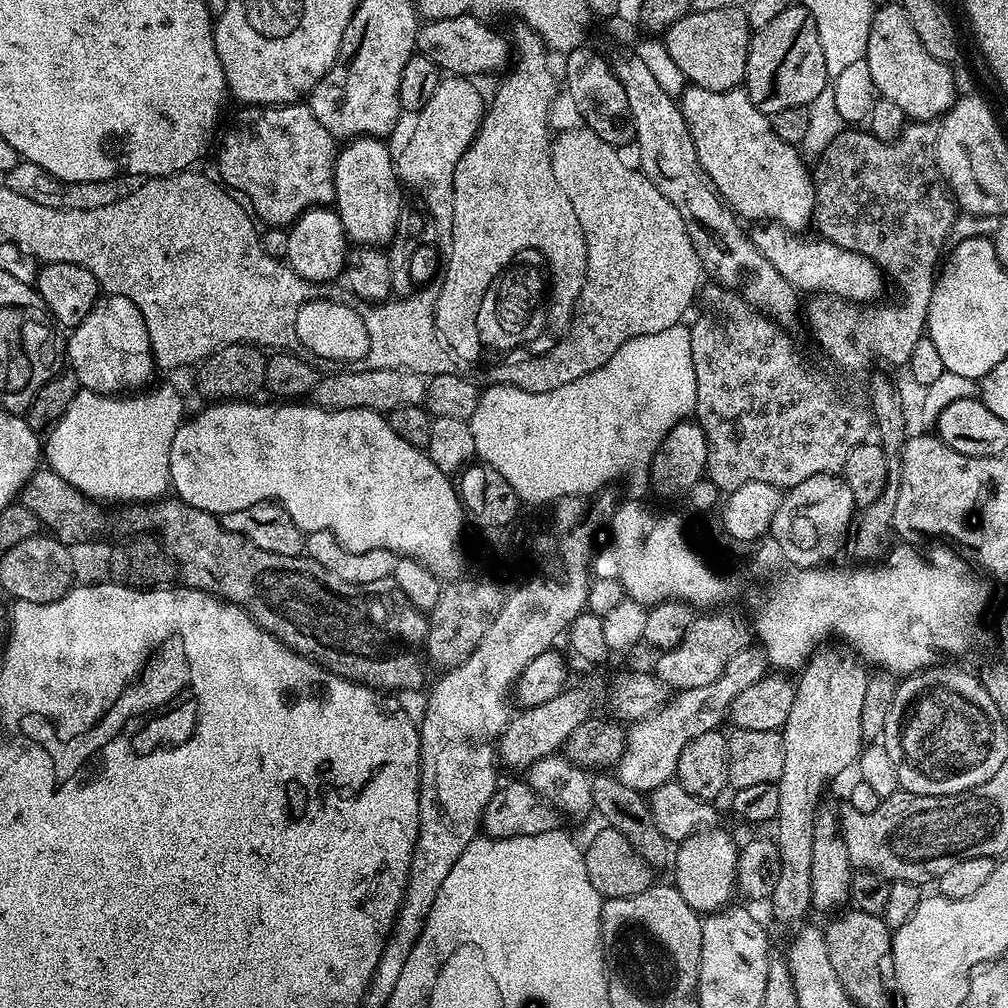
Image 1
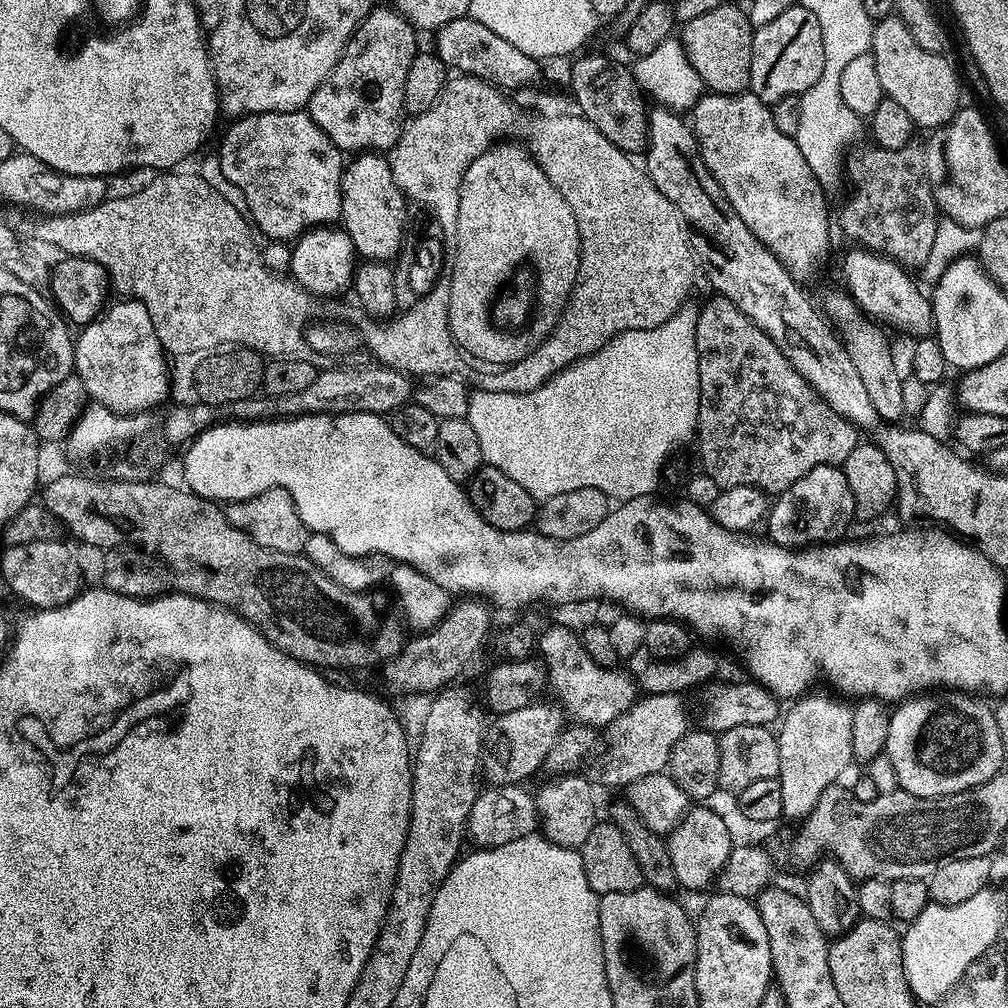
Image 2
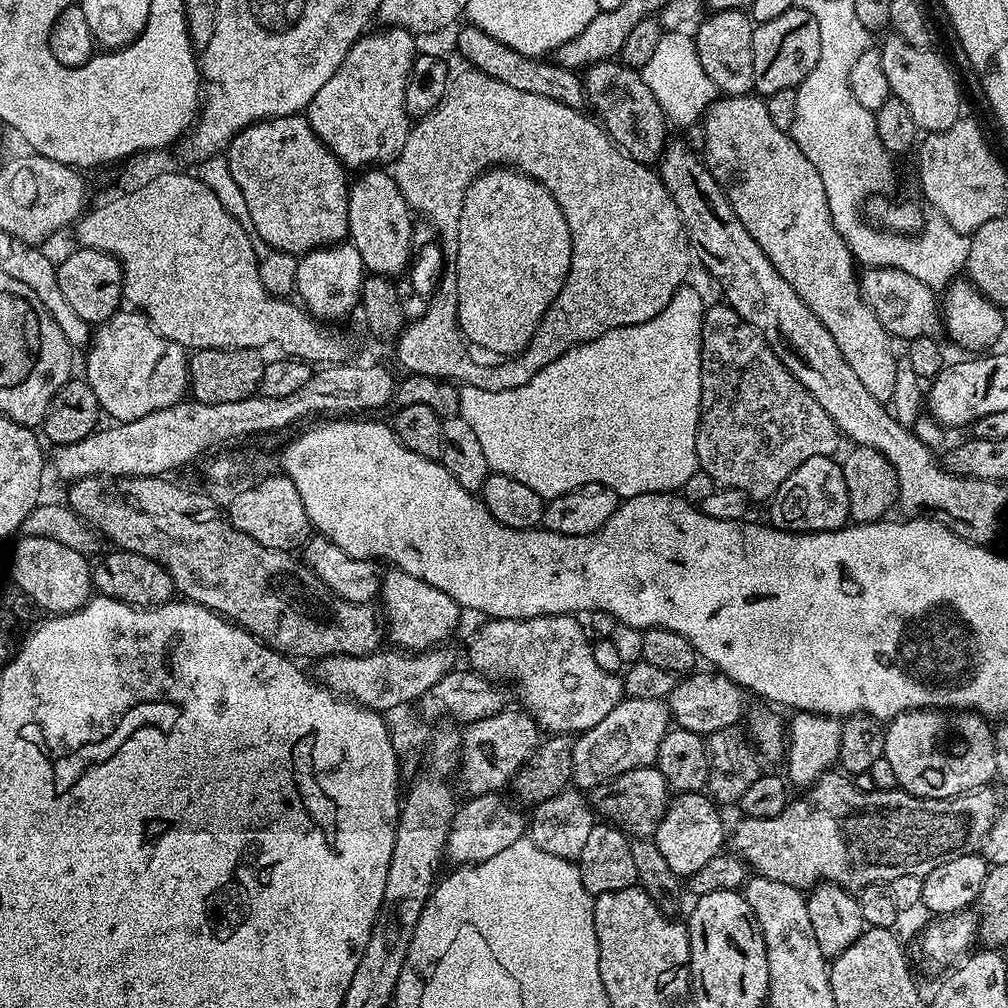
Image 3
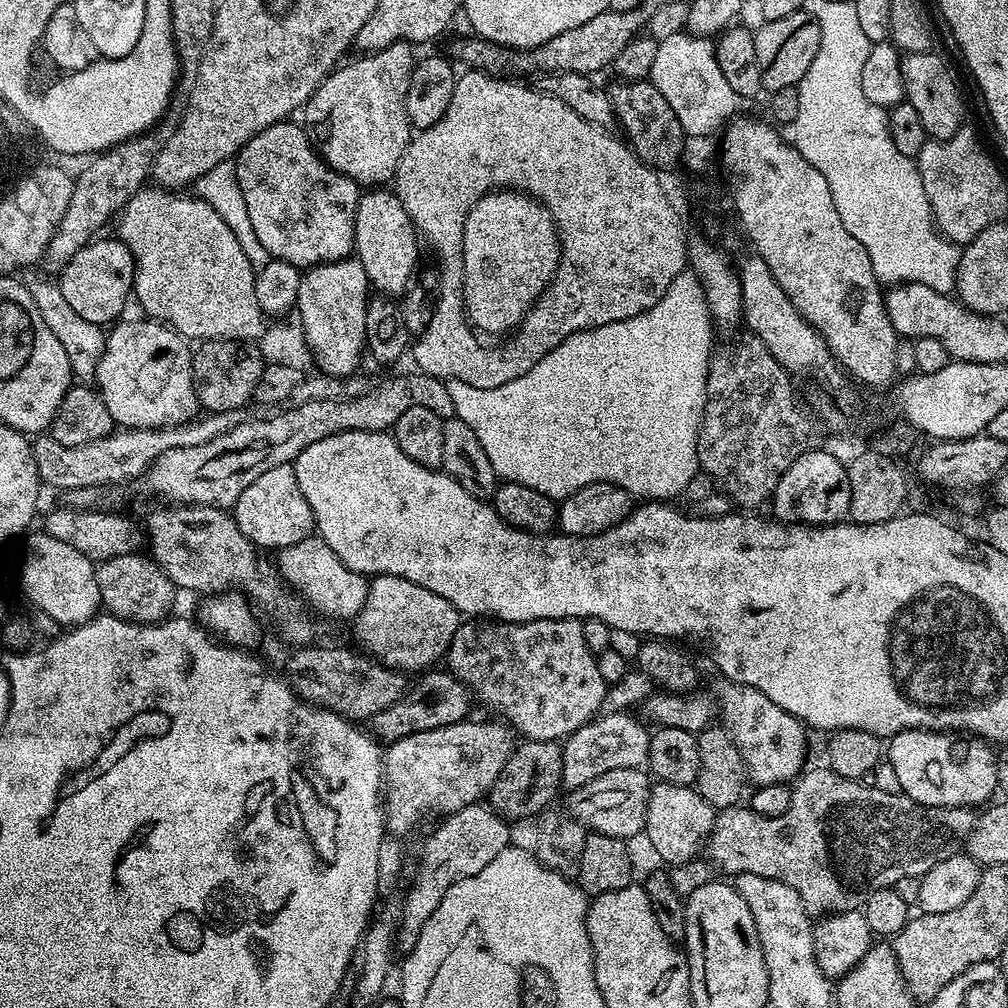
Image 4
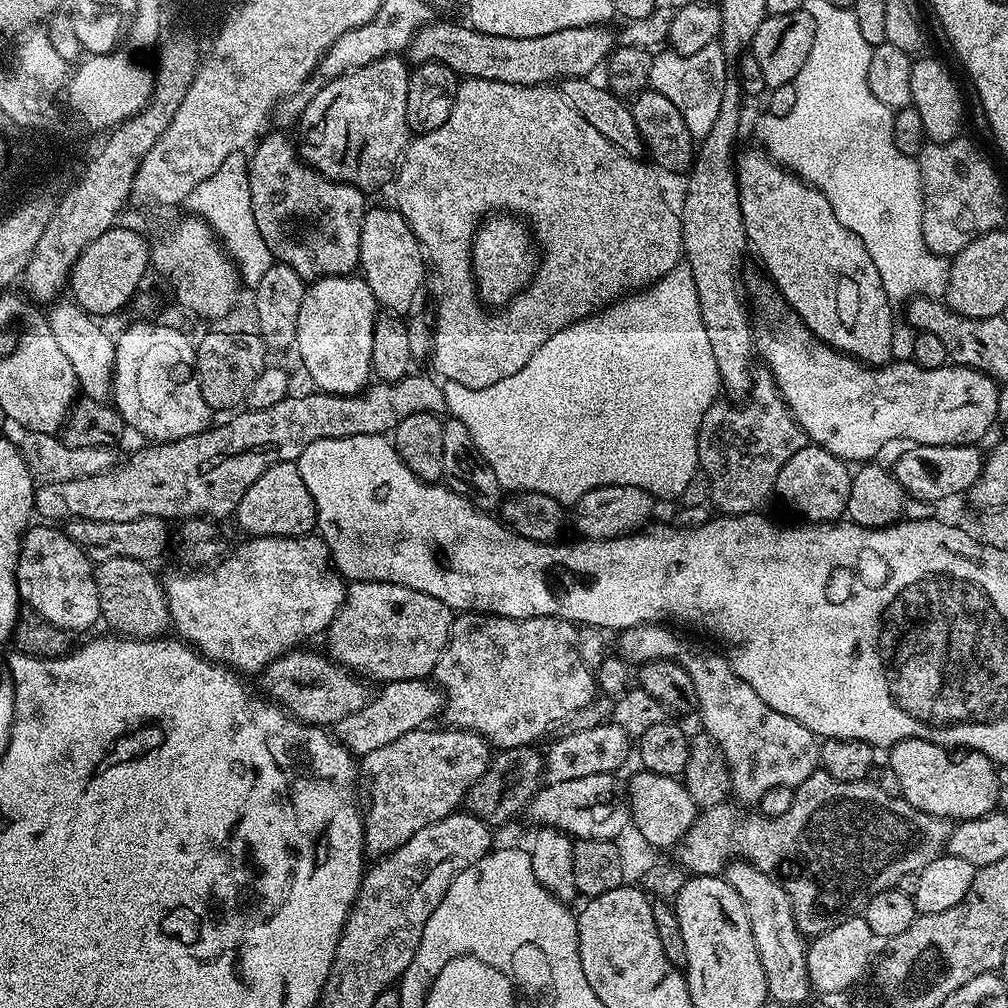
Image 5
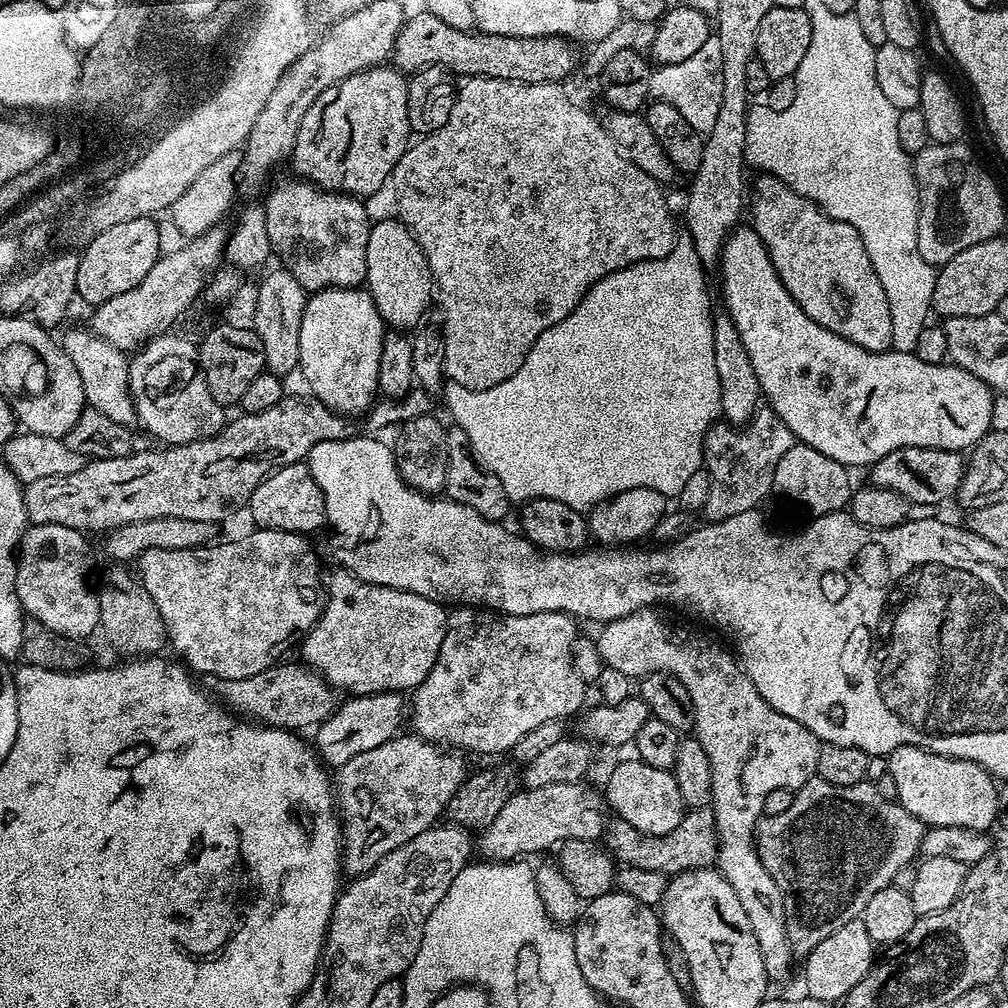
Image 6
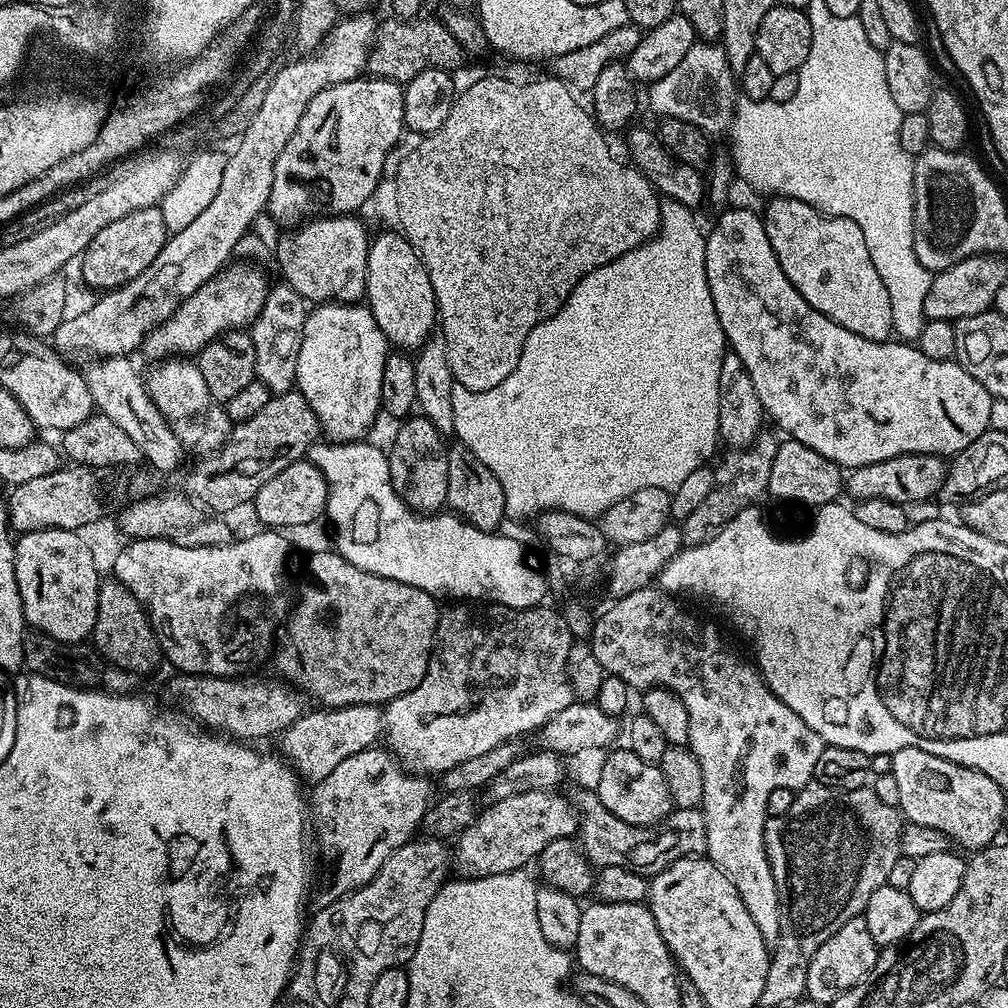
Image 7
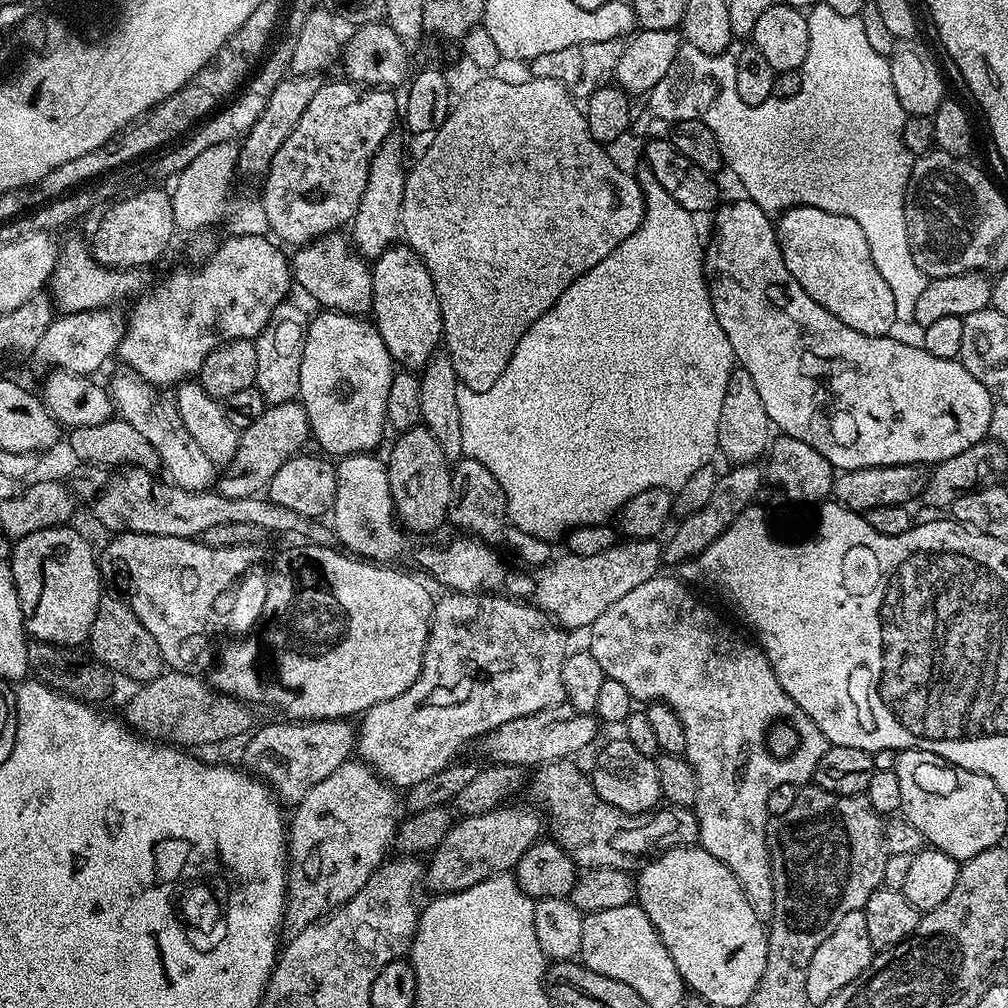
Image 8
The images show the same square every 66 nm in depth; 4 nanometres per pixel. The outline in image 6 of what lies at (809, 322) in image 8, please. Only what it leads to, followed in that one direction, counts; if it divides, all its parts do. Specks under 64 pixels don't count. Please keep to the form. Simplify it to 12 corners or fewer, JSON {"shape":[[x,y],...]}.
{"shape":[[762,238],[718,271],[763,399],[845,466],[955,452],[994,393],[818,326]]}

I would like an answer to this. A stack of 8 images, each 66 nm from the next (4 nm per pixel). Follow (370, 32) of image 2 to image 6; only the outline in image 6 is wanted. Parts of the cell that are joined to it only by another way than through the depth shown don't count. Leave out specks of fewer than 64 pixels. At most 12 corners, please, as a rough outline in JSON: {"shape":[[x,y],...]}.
{"shape":[[366,68],[318,94],[290,165],[369,198],[410,146],[405,73]]}

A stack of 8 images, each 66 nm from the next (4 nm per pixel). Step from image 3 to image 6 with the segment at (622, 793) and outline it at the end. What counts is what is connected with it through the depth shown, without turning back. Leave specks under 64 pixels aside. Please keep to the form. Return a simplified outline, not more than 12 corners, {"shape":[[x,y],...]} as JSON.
{"shape":[[588,785],[518,790],[482,829],[485,861],[599,841],[606,800]]}

